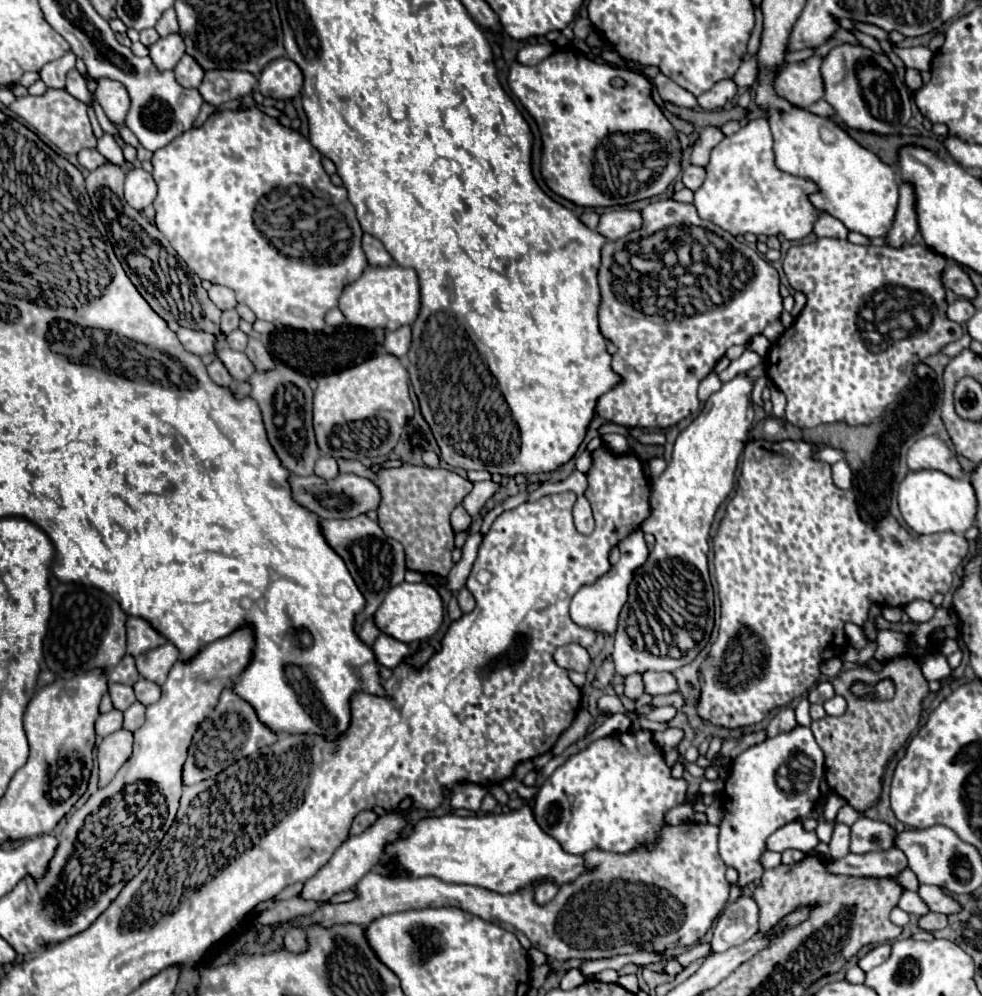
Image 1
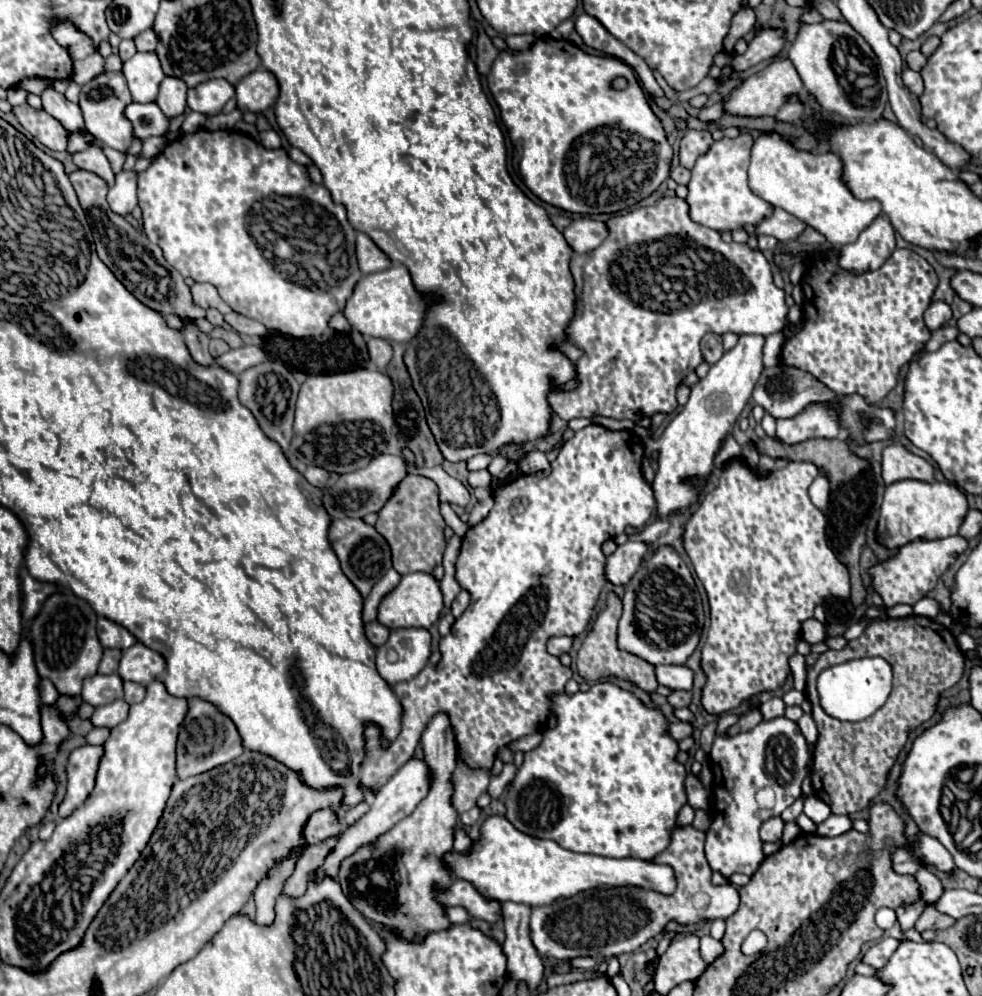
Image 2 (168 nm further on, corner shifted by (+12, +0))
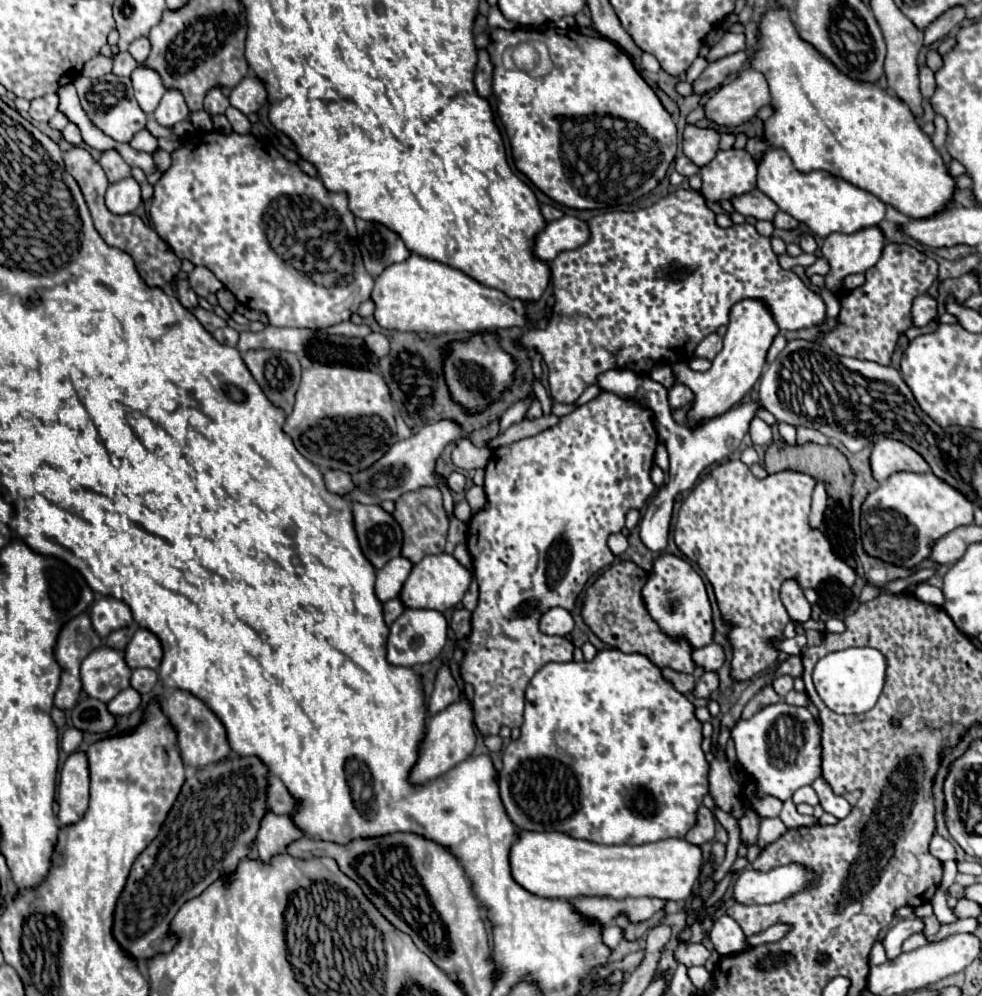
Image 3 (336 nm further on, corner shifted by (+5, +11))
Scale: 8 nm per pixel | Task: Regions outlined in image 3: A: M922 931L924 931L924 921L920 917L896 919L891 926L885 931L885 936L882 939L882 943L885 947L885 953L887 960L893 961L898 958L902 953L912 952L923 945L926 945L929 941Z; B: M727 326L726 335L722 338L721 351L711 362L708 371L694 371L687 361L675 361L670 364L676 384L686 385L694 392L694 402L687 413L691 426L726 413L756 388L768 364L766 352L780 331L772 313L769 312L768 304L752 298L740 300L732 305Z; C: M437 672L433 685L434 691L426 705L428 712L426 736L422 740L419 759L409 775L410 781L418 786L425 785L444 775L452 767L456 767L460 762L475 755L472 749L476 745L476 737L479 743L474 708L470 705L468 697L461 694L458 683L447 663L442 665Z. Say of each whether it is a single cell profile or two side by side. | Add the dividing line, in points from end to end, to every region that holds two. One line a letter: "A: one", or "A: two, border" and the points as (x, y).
A: two, border (921, 933), (911, 934), (900, 945), (903, 952)
B: one
C: two, border (461, 694), (456, 700), (439, 711), (428, 715)

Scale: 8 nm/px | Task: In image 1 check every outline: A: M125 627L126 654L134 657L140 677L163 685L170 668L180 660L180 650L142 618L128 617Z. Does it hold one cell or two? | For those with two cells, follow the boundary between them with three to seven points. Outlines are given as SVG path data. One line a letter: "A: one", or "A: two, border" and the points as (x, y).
A: two, border (167, 641), (150, 649), (134, 657)

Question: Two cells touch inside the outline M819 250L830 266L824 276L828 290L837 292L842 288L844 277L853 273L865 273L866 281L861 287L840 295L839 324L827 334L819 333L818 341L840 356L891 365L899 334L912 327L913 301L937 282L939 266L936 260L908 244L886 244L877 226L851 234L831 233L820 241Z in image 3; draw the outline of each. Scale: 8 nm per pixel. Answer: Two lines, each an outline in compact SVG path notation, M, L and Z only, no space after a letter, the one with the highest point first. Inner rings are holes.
M877 226L866 227L856 233L831 233L820 241L821 256L826 259L830 266L828 273L824 276L825 287L828 290L837 292L842 288L844 277L853 273L863 274L872 266L877 266L882 250L885 246L884 234Z
M885 244L877 266L865 272L864 285L840 295L839 324L827 334L819 333L818 341L840 356L891 365L899 334L912 327L912 303L937 282L938 268L936 260L908 244Z

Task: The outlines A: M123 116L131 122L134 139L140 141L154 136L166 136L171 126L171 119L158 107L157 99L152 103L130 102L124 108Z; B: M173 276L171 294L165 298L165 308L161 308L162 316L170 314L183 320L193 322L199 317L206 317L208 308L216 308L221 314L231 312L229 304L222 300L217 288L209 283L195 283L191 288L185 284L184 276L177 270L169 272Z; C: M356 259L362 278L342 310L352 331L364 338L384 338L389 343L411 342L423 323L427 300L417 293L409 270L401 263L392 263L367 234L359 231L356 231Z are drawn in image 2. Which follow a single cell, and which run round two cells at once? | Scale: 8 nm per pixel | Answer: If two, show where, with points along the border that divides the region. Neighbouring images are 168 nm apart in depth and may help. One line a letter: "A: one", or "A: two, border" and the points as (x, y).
A: one
B: two, border (190, 288), (192, 301), (197, 306), (206, 310)
C: two, border (392, 263), (389, 267), (362, 275)

